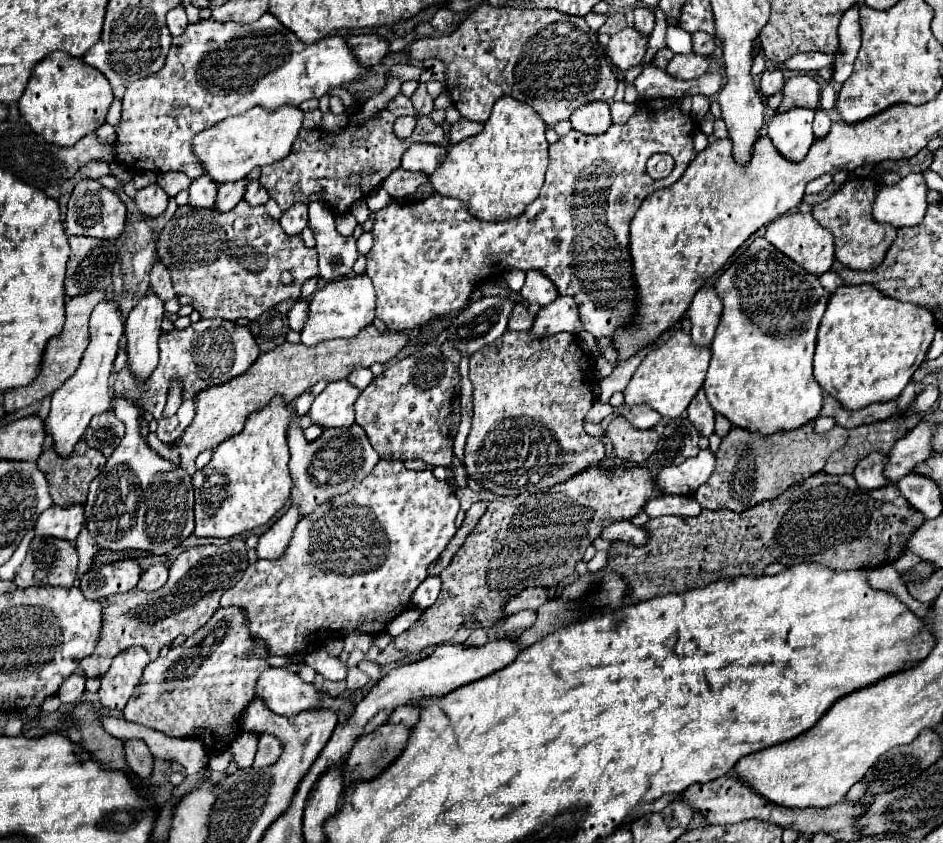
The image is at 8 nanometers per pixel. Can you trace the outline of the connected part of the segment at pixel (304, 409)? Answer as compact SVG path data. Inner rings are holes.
M320 381L320 383L316 383L312 389L308 389L306 393L302 393L296 401L294 401L294 407L296 407L296 413L302 417L302 415L306 415L308 411L310 411L310 405L312 405L312 401L316 399L316 395L326 387L328 383L326 381Z

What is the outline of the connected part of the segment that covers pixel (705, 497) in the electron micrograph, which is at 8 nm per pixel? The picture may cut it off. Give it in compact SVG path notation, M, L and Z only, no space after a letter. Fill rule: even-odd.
M812 423L796 429L774 433L770 437L762 437L758 433L750 433L746 429L734 427L716 453L716 469L706 483L702 483L694 497L702 509L710 511L746 511L762 501L778 497L794 483L804 481L806 477L816 475L824 469L826 459L832 451L842 449L846 445L848 431L840 425L834 425L828 433L814 433Z

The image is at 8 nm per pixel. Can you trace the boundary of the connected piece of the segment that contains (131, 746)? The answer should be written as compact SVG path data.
M128 739L128 741L124 741L124 751L126 751L126 761L128 761L130 769L140 779L148 779L154 769L154 757L152 757L148 745L140 739Z

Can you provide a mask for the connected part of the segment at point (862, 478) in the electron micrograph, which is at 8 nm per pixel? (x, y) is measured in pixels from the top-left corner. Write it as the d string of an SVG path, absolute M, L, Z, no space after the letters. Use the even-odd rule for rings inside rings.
M874 451L868 457L864 457L862 461L858 461L852 475L860 487L878 489L878 487L884 487L888 483L888 479L884 477L884 465L886 465L884 453Z

